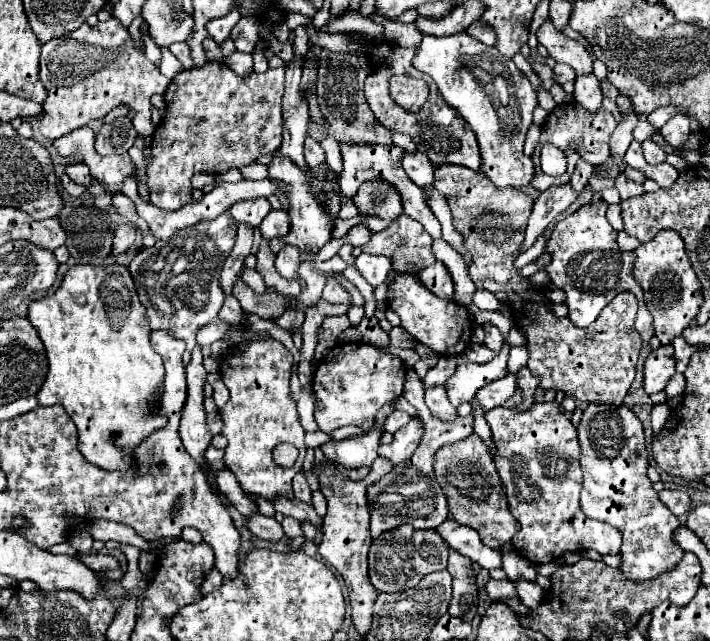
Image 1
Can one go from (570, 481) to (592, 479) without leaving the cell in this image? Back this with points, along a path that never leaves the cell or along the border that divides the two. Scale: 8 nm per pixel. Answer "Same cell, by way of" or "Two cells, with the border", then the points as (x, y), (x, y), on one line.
Two cells, with the border (576, 427), (581, 449), (581, 510), (587, 518), (606, 522), (621, 530), (622, 544), (619, 553)

